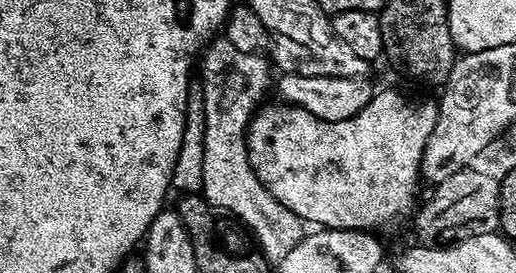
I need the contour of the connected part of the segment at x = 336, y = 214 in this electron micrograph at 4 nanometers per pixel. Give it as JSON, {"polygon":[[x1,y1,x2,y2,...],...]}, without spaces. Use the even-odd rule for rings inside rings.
{"polygon":[[392,89,379,90,358,115,345,121,323,121,297,105,275,104,257,108,248,124,249,163,266,191,304,223,325,229,380,231,395,217,417,208,416,188,422,185,420,164,438,112,435,100,411,101]]}

